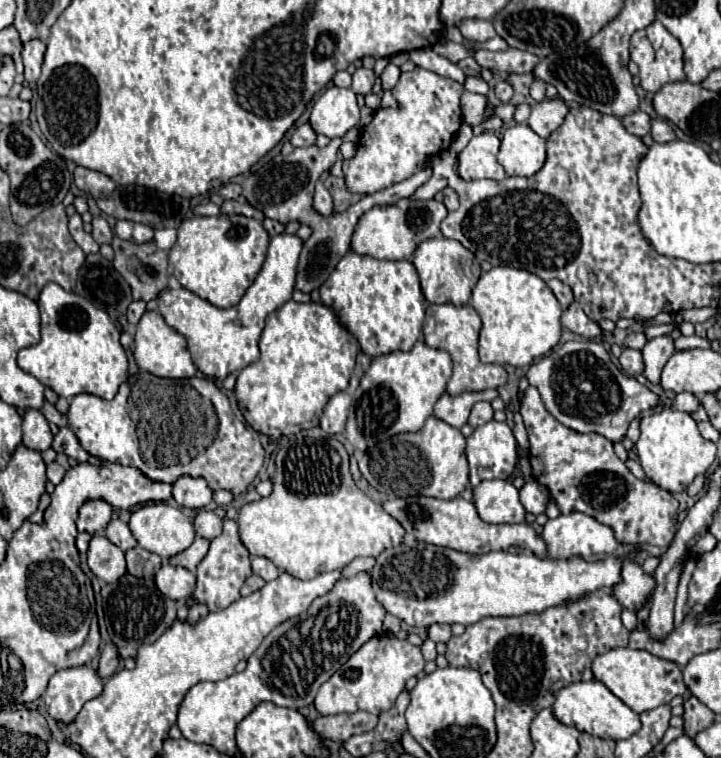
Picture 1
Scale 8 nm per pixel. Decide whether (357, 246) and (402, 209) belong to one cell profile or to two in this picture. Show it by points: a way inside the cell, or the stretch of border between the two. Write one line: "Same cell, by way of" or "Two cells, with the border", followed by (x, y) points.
Same cell, by way of (358, 240), (372, 237)

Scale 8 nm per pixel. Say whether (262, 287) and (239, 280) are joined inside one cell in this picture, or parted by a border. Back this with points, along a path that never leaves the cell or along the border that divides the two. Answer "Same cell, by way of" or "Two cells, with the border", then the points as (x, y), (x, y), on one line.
Two cells, with the border (231, 307), (236, 306), (241, 301), (249, 286), (255, 281), (257, 274), (261, 271), (265, 259)

